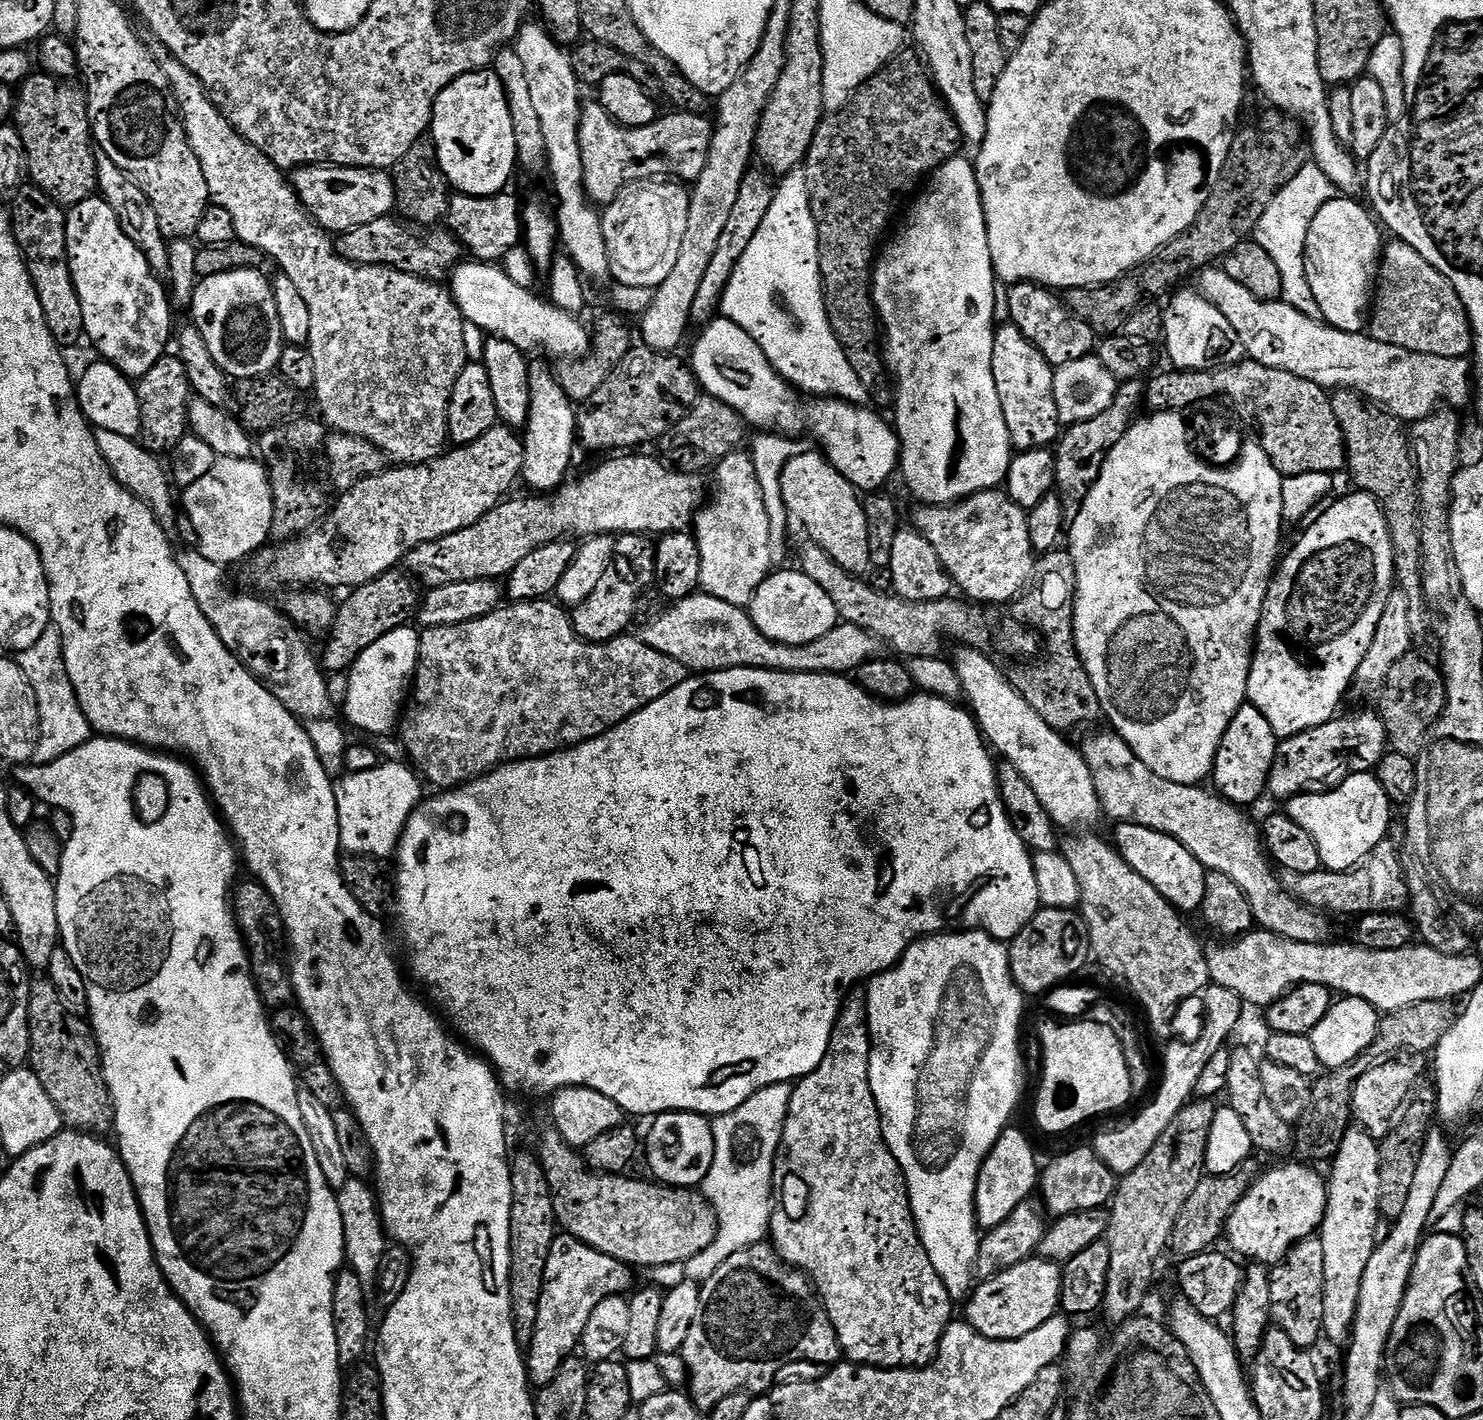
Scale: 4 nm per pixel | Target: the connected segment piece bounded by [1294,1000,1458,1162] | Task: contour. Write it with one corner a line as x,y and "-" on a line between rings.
1427,1000
1414,1006
1406,1006
1402,1010
1394,1010
1380,1016
1380,1024
1376,1027
1374,1042
1370,1042
1367,1050
1353,1064
1345,1068
1334,1068
1325,1071
1312,1084
1310,1106
1298,1121
1294,1132
1294,1144
1298,1149
1309,1152
1316,1160
1331,1161
1336,1151
1342,1146
1342,1138
1353,1123
1352,1091
1356,1080
1366,1074
1376,1064
1385,1064
1388,1060
1399,1057
1403,1048
1413,1048
1416,1052
1435,1053
1442,1038
1452,1029
1458,1015
1457,1005
1450,1000

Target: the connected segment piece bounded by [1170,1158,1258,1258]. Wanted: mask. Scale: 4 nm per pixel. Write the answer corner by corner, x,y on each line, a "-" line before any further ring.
1248,1159
1240,1168
1239,1172
1231,1176
1209,1176
1205,1175
1198,1182
1194,1194
1190,1194
1190,1202
1182,1206
1182,1214
1178,1214
1178,1222
1174,1222
1174,1230
1170,1241
1171,1251
1177,1252
1177,1257
1197,1256
1209,1251
1216,1239
1225,1235
1228,1227
1228,1219
1238,1206
1238,1202
1247,1194
1254,1177
1257,1175
1255,1159

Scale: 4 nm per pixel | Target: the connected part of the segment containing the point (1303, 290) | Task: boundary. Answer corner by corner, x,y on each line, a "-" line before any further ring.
1315,162
1306,163
1302,170
1298,170
1298,174
1294,174
1294,178
1290,178
1290,182
1286,182
1286,186
1282,186
1282,190
1270,202
1270,206
1266,206
1266,214
1258,218
1258,226
1254,233
1256,244
1262,246
1262,250
1266,250
1270,258
1274,258
1282,274
1283,303
1294,306
1294,310
1307,316
1316,316
1320,307
1306,278
1306,234
1310,234
1310,222
1314,214
1318,214
1318,210
1322,210
1326,202
1337,199
1337,196
1336,188
1330,182
1330,178
1322,174
1320,167

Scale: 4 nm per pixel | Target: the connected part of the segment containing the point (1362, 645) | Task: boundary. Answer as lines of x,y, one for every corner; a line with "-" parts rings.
1359,490
1353,491
1353,493
1353,496
1344,496
1341,500
1334,501
1328,509
1324,508
1318,520
1304,528
1304,537
1289,550
1288,557
1286,557
1286,552
1283,559
1279,561
1272,578
1272,585
1269,586
1266,594
1266,602
1260,615
1260,627
1256,630
1247,699
1262,714
1262,718
1266,718
1266,722
1270,722
1270,726
1278,738
1297,736
1306,730
1322,726
1341,711
1341,709
1339,710
1340,703
1343,702
1348,687
1353,687
1358,666
1362,666
1362,658
1366,658
1366,650
1370,650
1370,642
1374,642
1374,634
1378,630
1378,618
1382,618
1382,610
1386,610
1386,598
1392,593
1394,587
1396,567
1390,542
1390,530
1384,517
1384,511
1380,509
1380,504
1370,494

